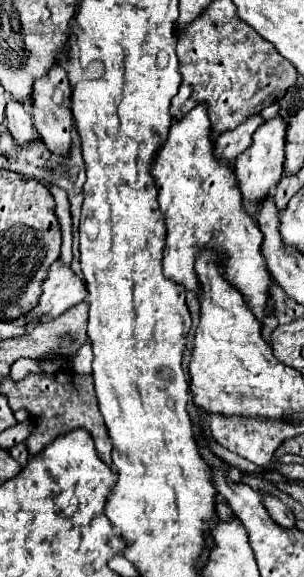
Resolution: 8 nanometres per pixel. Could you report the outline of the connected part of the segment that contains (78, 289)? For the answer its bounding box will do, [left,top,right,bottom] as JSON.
[30,260,86,320]

